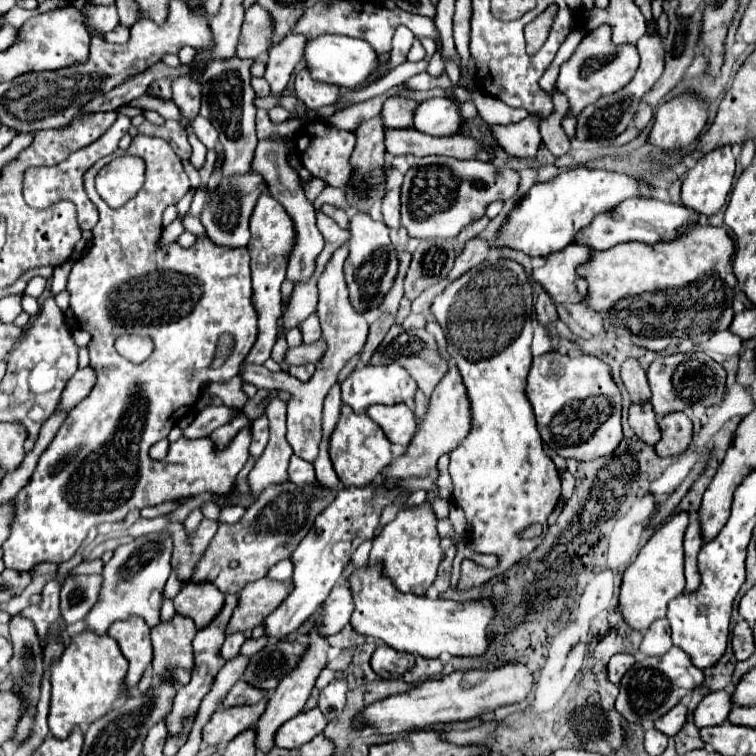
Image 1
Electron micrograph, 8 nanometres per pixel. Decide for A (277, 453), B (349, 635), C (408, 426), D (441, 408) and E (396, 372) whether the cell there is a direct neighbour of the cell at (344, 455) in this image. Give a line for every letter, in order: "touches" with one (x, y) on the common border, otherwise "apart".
A: apart
B: apart
C: touches (379, 426)
D: touches (387, 466)
E: touches (354, 409)

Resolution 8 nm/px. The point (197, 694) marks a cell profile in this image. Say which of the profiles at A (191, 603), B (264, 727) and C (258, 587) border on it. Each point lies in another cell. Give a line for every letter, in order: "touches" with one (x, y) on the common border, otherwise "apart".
A: touches (215, 616)
B: apart
C: touches (231, 615)

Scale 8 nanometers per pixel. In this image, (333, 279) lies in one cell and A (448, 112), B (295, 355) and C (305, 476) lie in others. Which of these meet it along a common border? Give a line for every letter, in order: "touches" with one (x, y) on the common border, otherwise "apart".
A: apart
B: touches (323, 352)
C: touches (302, 458)

